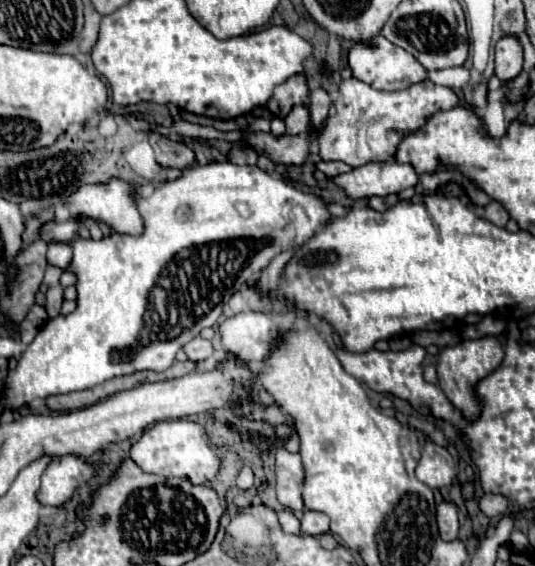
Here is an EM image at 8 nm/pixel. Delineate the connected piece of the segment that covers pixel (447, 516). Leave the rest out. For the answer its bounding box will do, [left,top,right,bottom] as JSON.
[437,501,459,541]

